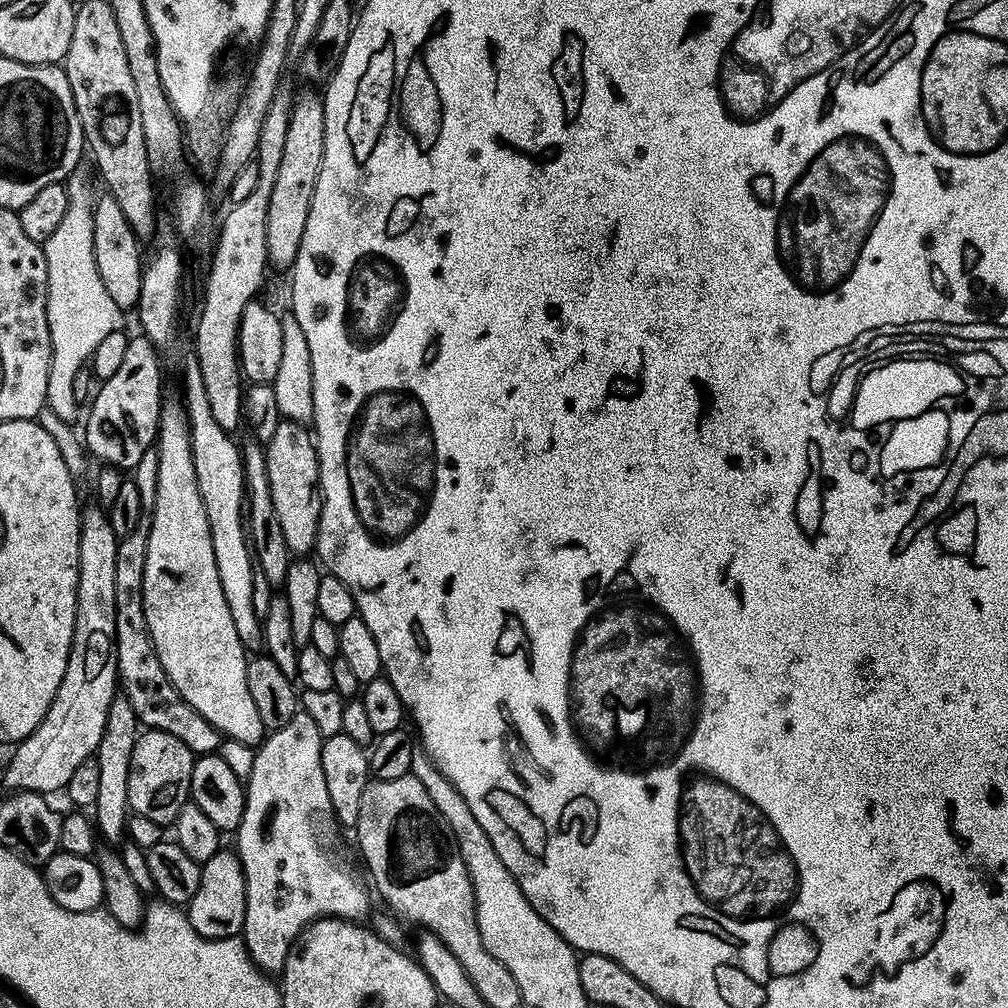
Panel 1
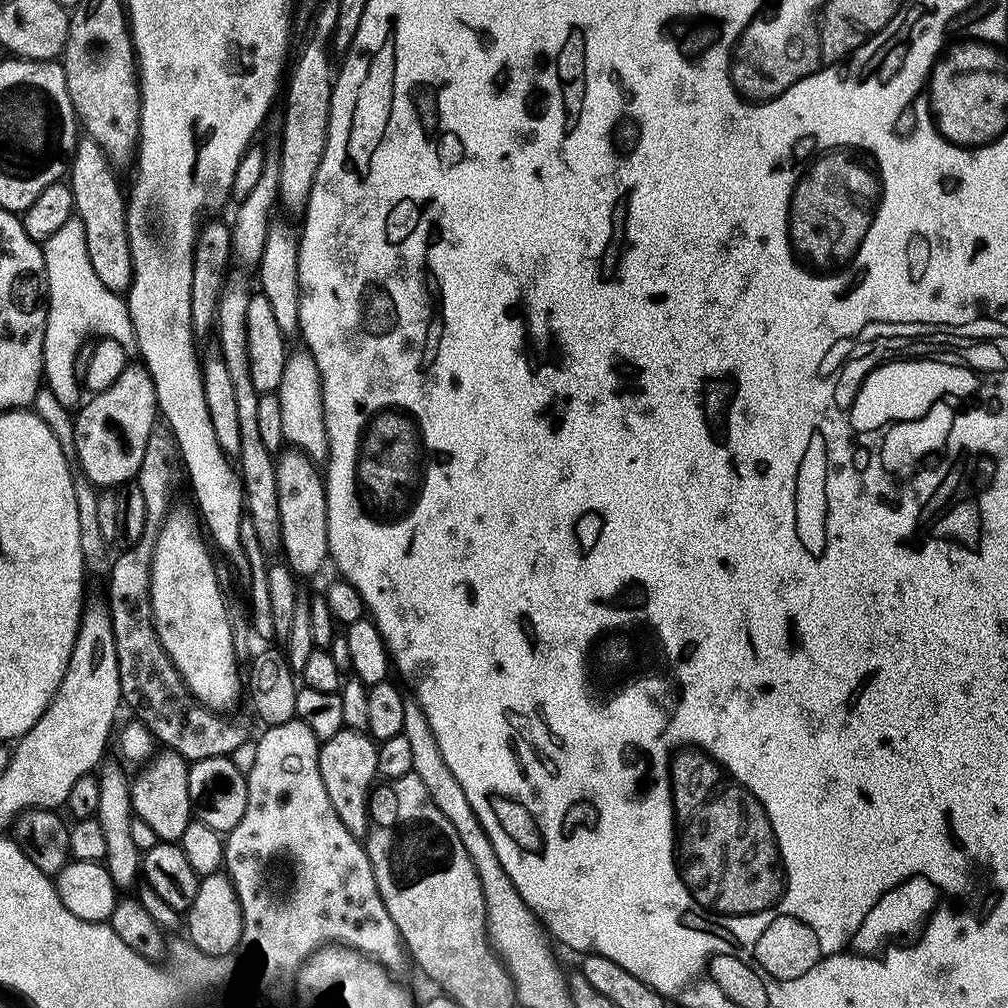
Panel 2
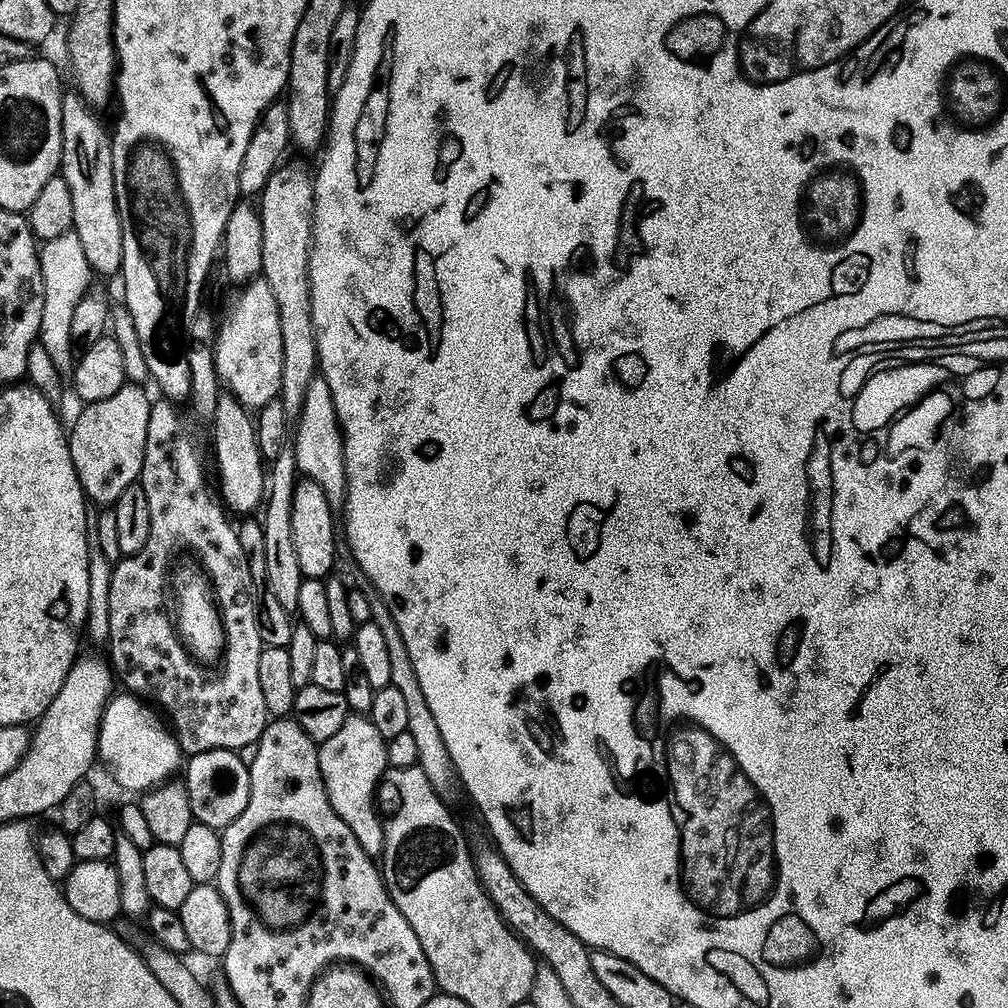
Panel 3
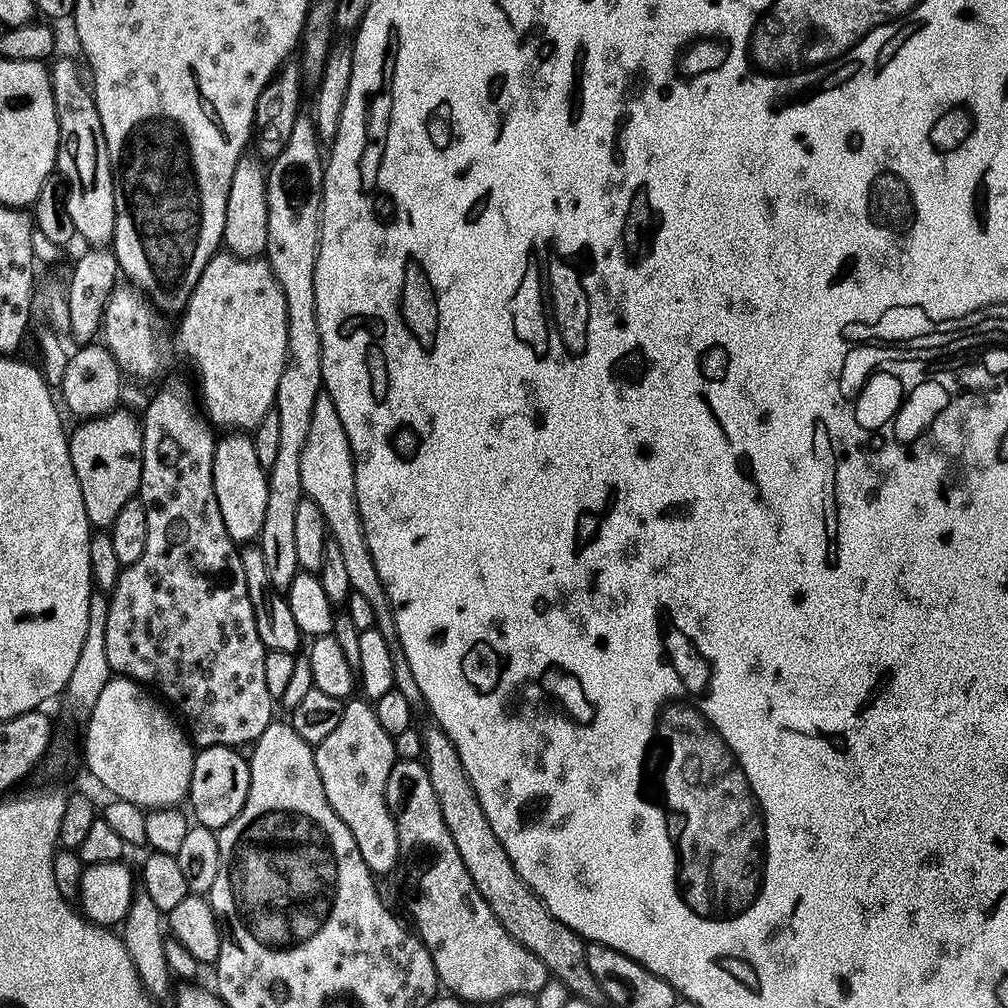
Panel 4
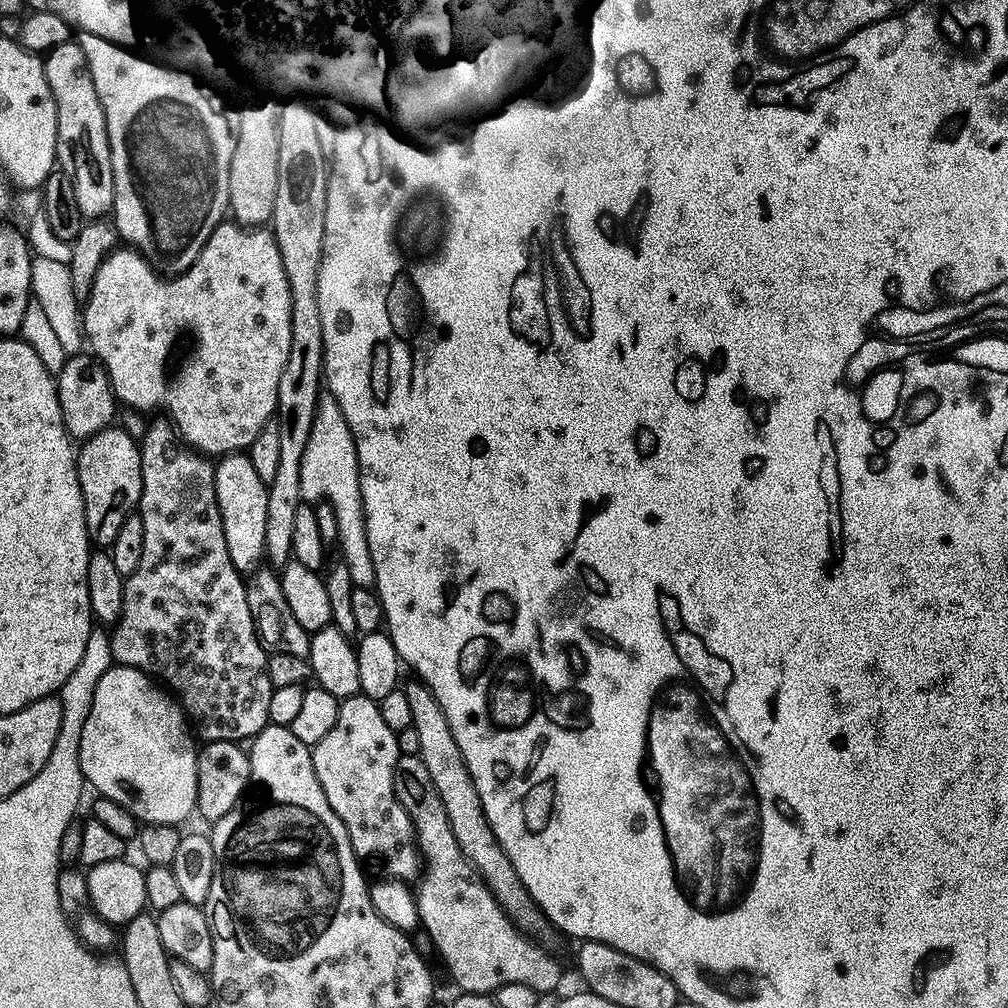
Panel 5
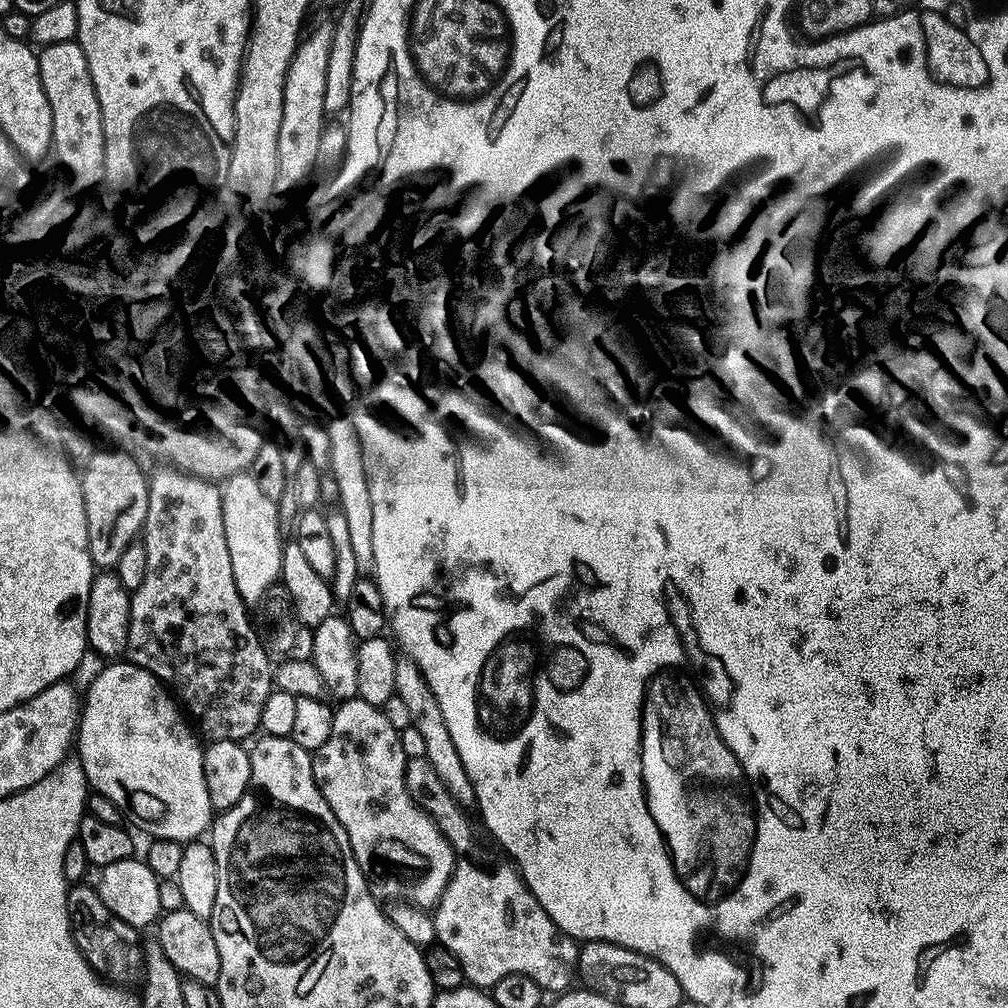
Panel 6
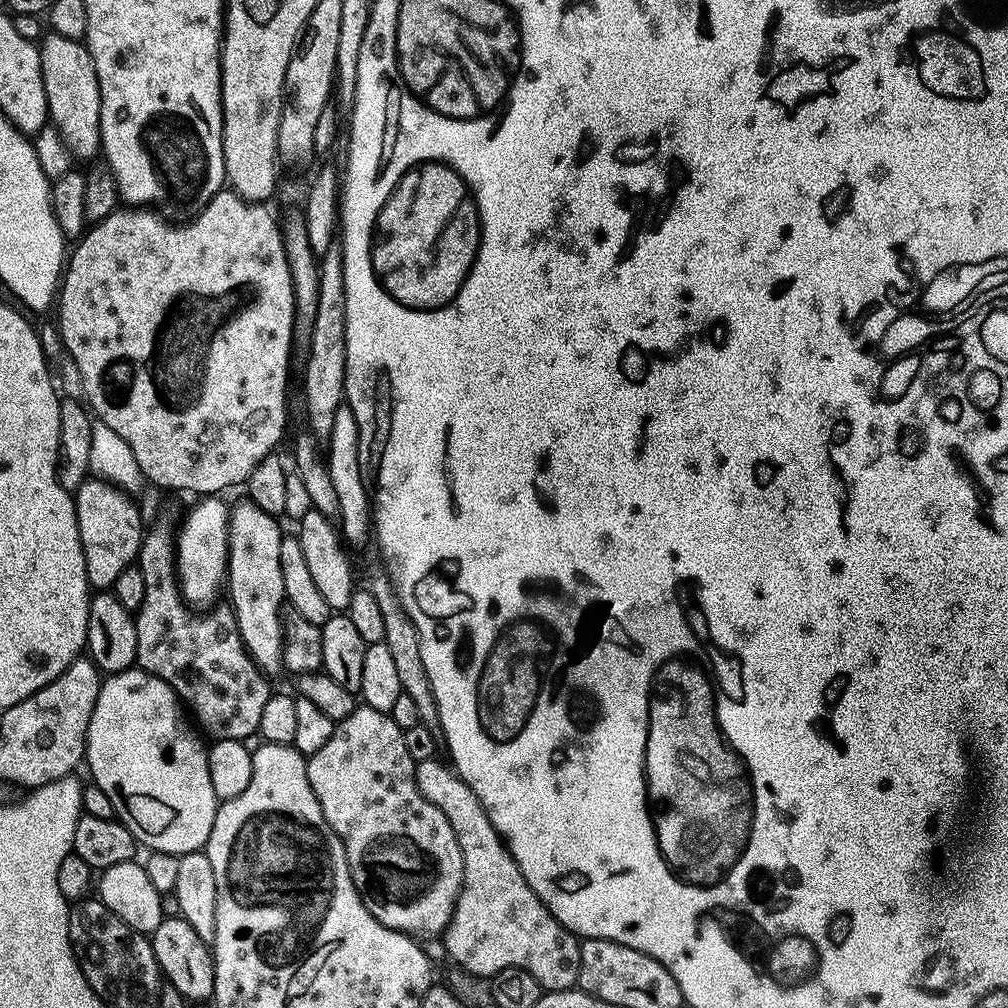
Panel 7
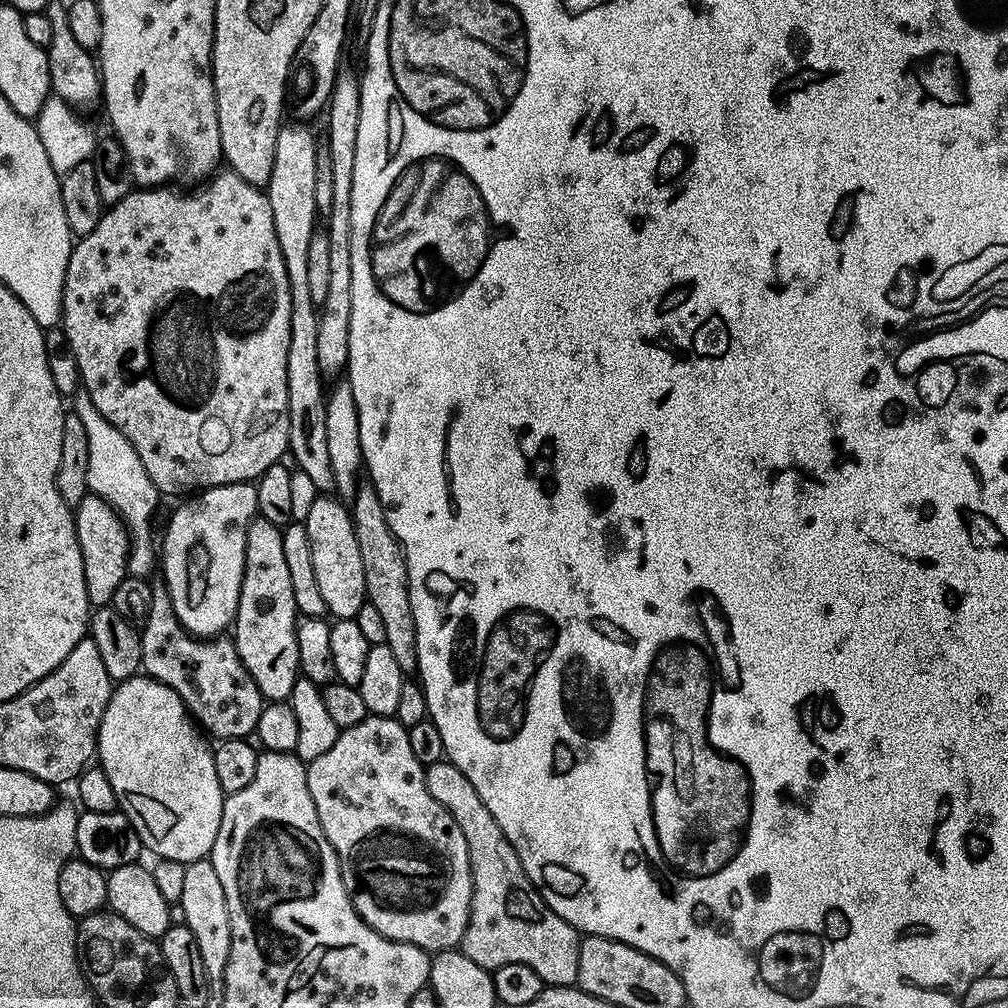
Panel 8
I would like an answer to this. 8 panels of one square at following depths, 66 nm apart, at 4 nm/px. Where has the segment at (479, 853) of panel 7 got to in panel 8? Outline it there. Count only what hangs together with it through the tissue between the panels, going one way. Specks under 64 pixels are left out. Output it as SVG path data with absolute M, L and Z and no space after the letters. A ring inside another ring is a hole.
M445 758L425 767L426 788L437 802L442 802L446 810L462 826L466 834L466 846L470 850L472 863L472 910L468 928L464 931L462 950L478 966L495 970L510 966L510 962L522 962L538 970L548 986L572 986L578 978L578 950L581 933L570 926L540 897L539 890L530 882L514 846L502 834L502 826L494 822L494 814L482 802L478 790Z

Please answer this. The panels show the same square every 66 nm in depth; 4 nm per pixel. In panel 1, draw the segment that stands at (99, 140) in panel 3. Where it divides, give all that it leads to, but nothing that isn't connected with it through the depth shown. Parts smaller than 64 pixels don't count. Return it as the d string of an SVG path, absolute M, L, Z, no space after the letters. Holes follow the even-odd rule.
M107 194L97 197L93 203L92 217L94 218L94 256L95 265L98 266L99 277L102 278L102 284L109 291L110 298L114 300L114 304L120 308L122 312L132 311L139 305L141 296L142 276L143 276L143 255L140 256L140 248L138 246L139 239L129 223L126 222L126 216L119 209L118 202L112 196Z

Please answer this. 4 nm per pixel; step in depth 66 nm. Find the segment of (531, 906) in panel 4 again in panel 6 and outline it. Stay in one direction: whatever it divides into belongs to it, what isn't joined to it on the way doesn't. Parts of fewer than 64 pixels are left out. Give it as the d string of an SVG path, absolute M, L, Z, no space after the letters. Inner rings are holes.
M400 654L396 657L394 690L396 696L402 698L404 704L410 709L410 722L414 726L414 730L422 733L422 739L426 745L424 756L430 762L430 766L434 766L438 778L442 779L451 796L461 804L461 807L471 807L476 800L473 783L466 774L466 766L462 766L462 757L458 755L458 746L454 746L454 738L450 738L446 718L442 718L442 706L438 706L438 698L434 694L434 690L430 690L430 682L426 682L422 670L407 654Z

